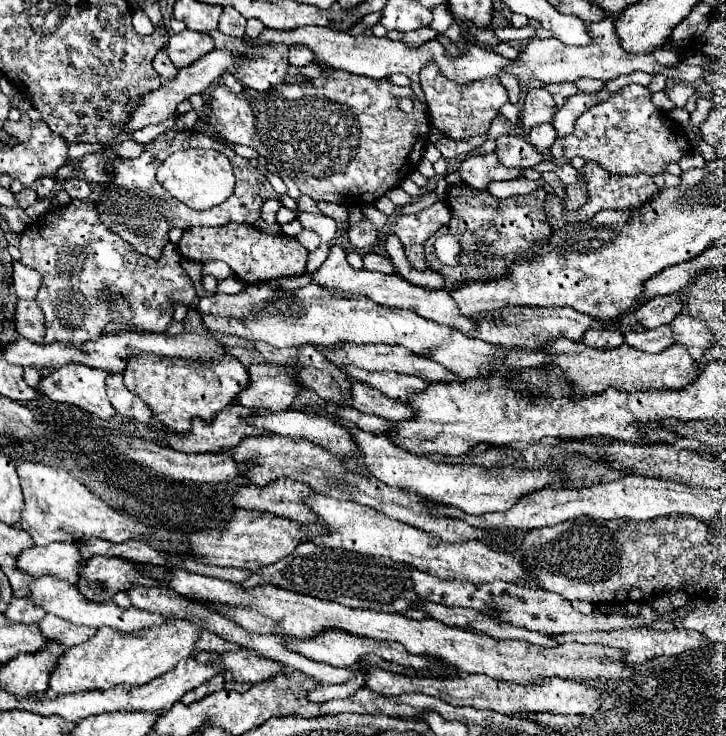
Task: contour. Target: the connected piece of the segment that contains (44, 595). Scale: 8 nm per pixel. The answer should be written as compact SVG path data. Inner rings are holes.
M41 576L37 580L31 582L31 596L29 596L35 604L43 606L47 612L59 616L59 618L65 618L73 624L81 624L81 626L93 626L93 628L113 628L113 630L121 630L121 632L137 632L141 628L149 628L149 626L159 626L159 624L165 624L169 622L171 618L163 616L163 614L151 614L151 612L145 612L145 610L139 610L135 606L131 608L119 608L111 598L109 600L103 600L103 602L91 602L87 600L79 590L77 586L65 582L65 580L57 580L53 576Z

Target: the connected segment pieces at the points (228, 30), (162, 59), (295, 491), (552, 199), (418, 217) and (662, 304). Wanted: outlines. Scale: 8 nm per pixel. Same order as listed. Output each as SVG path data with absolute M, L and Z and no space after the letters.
M223 8L221 20L219 20L219 30L229 36L245 36L245 18L235 10L235 8Z
M157 52L157 56L153 58L153 68L159 72L161 78L165 80L171 80L173 76L177 76L177 70L175 66L169 62L169 56L165 52Z
M279 478L269 486L241 486L233 496L237 508L269 512L275 516L293 518L301 524L315 524L317 514L305 504L315 492L309 484L295 478Z
M587 162L585 164L585 178L589 182L589 200L583 208L579 210L565 210L563 208L563 200L555 194L549 194L547 196L547 214L549 214L549 224L553 226L553 230L559 230L565 220L589 220L593 214L597 214L599 210L605 210L605 208L613 208L613 210L625 210L625 208L635 208L635 206L641 206L643 202L647 202L649 198L657 196L657 186L653 184L653 180L647 176L647 174L635 174L635 176L619 176L619 174L611 174L607 170L603 170L599 164L595 162Z
M435 202L417 214L399 216L397 220L397 236L403 242L405 254L417 270L427 270L427 262L423 258L423 244L425 240L435 234L441 226L449 222L451 214L443 202Z
M677 292L677 294L657 296L647 300L643 306L639 306L633 312L633 316L645 328L657 328L661 324L669 324L681 310L683 310L681 292Z

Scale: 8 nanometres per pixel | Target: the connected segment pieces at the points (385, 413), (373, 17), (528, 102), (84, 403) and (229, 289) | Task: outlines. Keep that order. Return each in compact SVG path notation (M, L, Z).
M355 382L351 390L353 390L353 396L341 400L341 404L353 406L365 414L375 414L375 416L387 418L391 422L411 420L415 416L411 404L401 404L401 402L385 396L381 390L371 388L363 382Z
M373 12L373 14L367 14L367 16L363 16L363 18L357 22L357 26L349 30L349 34L353 34L353 36L359 36L359 34L363 34L367 28L373 28L373 26L379 22L379 18L381 18L381 12Z
M543 86L527 90L525 100L523 100L523 108L521 108L521 126L523 126L523 130L527 132L535 124L551 122L555 110L557 110L555 102Z
M67 364L39 382L39 390L55 402L79 406L99 418L115 416L105 394L105 380L111 376L107 370L87 368L83 364Z
M231 276L221 282L218 282L217 290L215 292L221 292L226 294L238 294L245 289L245 283L239 280L236 276Z

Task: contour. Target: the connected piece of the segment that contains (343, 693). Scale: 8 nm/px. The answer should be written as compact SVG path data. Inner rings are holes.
M357 674L347 684L333 684L333 686L315 688L315 690L311 690L307 694L307 698L311 702L325 702L325 700L335 700L335 698L349 698L349 696L353 696L363 686L363 680L365 680L363 674Z

